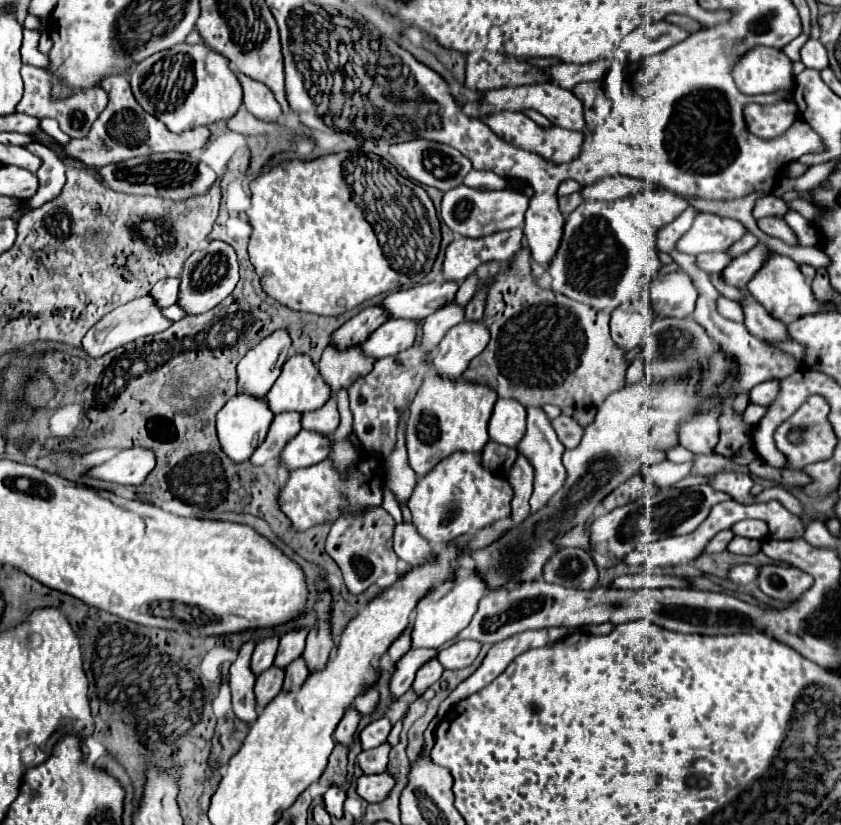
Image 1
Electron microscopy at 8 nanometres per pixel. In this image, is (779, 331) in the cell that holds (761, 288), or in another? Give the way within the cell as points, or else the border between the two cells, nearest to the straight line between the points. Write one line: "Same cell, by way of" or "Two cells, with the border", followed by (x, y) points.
Two cells, with the border (747, 288), (758, 300), (758, 303), (775, 320), (781, 321), (787, 326)

